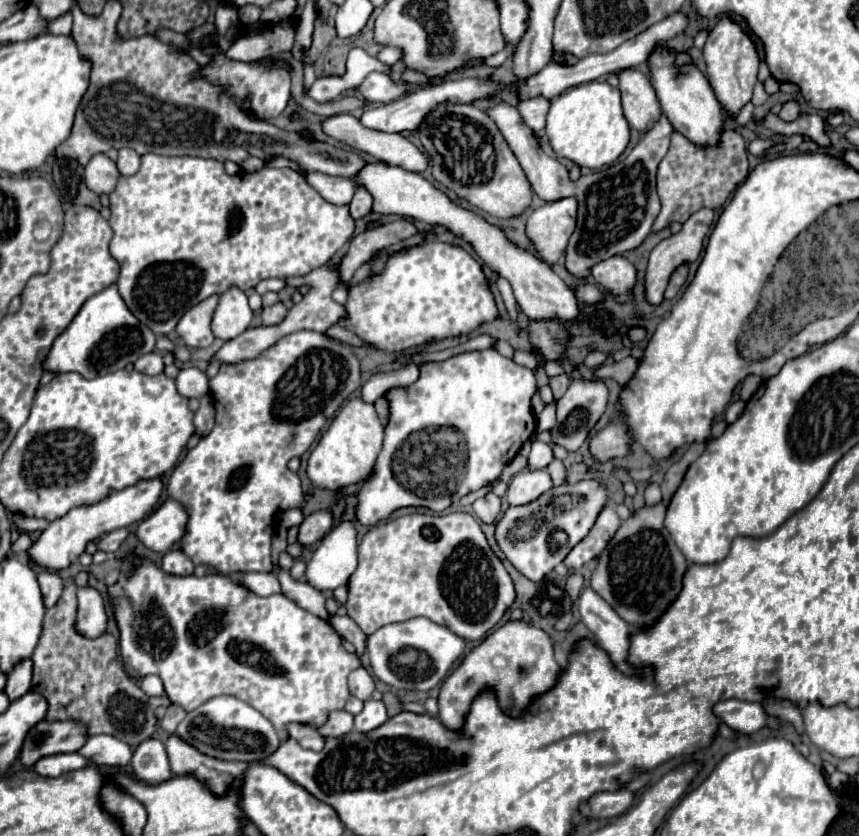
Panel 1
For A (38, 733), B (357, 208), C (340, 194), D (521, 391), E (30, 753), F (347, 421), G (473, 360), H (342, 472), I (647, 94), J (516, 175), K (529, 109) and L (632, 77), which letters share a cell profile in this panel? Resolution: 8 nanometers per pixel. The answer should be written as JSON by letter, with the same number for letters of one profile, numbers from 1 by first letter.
{"A":1,"B":2,"C":3,"D":4,"E":1,"F":5,"G":4,"H":5,"I":6,"J":7,"K":8,"L":6}

